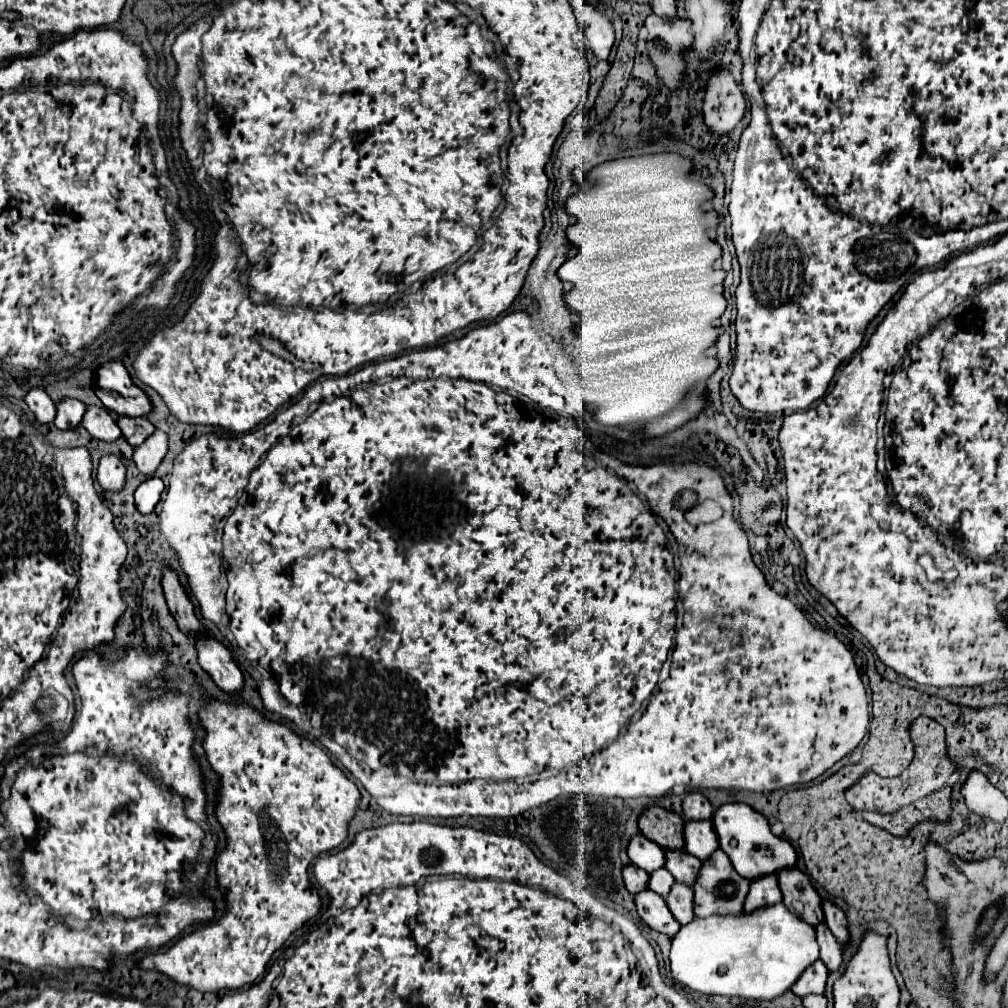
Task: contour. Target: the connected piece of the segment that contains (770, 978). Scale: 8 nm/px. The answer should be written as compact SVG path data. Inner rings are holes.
M783 903L761 907L751 913L711 915L693 919L673 937L673 977L705 995L727 995L745 999L775 999L791 989L797 977L819 959L815 927L793 915Z

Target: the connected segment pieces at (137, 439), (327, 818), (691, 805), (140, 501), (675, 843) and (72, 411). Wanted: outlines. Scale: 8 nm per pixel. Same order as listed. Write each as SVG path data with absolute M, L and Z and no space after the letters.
M119 417L117 425L121 429L121 435L133 447L143 443L153 433L153 429L155 429L145 417Z
M209 697L199 711L199 723L205 729L203 749L207 761L219 777L215 817L225 831L227 845L217 855L215 875L217 887L225 893L225 913L215 923L183 935L165 953L143 955L137 961L137 967L157 971L167 979L201 993L219 993L225 989L239 989L261 977L271 955L289 939L289 935L321 911L319 893L309 889L309 865L317 855L339 847L347 839L349 821L357 813L361 793L357 785L333 765L321 747L307 737L297 735L291 727L269 721L249 703L229 703Z
M693 791L683 799L683 813L687 819L711 819L713 807L705 795Z
M149 477L147 481L143 481L135 491L135 505L139 513L143 515L151 513L157 501L161 499L161 493L163 493L163 481L159 477Z
M649 807L639 817L641 833L663 849L683 849L683 819L663 807Z
M63 399L59 401L57 405L57 415L55 415L55 425L59 429L71 429L71 427L77 427L83 419L83 413L85 413L85 405L79 401L79 399Z

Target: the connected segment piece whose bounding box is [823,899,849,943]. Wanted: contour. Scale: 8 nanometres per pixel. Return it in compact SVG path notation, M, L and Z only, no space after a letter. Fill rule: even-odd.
M823 901L823 917L825 917L825 923L827 923L827 927L833 931L833 935L841 941L841 943L845 943L847 941L847 917L845 917L845 913L835 905L835 903L831 903L831 901Z

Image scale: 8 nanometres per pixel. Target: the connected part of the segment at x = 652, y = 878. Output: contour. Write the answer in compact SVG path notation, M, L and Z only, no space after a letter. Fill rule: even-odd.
M661 867L661 869L653 871L653 873L649 873L649 889L655 891L655 893L659 893L661 897L671 891L673 881L675 881L673 875L669 875L669 871L667 871L665 867Z

